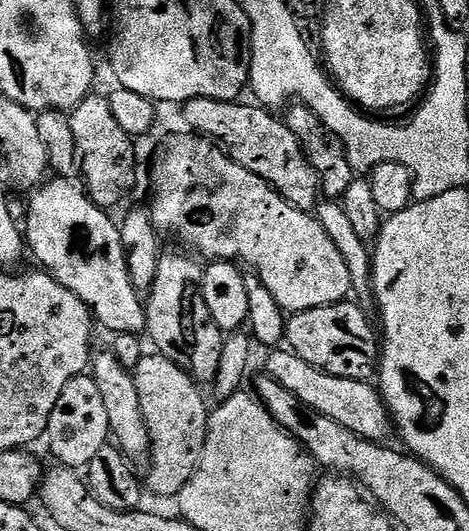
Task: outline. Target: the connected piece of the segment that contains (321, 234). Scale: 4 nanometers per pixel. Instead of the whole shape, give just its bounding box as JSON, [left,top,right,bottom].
[149,134,352,314]

